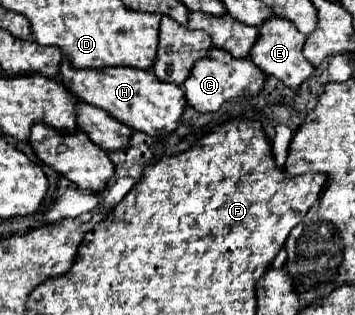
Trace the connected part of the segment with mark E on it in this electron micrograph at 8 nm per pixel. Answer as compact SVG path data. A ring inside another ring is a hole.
M271 16L269 20L265 20L265 24L259 26L259 42L253 46L253 50L249 52L249 58L265 72L265 74L273 74L275 78L279 78L281 82L285 82L285 86L297 90L299 84L303 80L307 80L309 76L315 74L315 68L309 64L309 60L301 54L301 46L305 44L305 36L293 26L293 22L279 18L279 16Z

